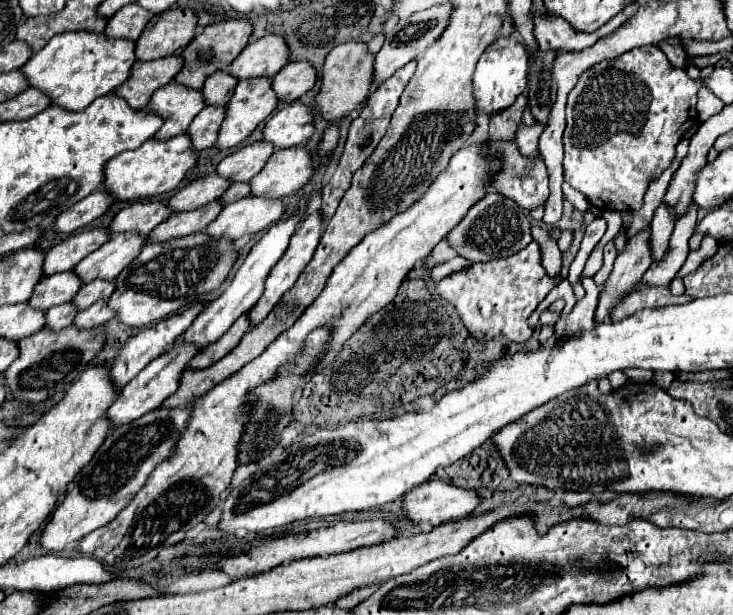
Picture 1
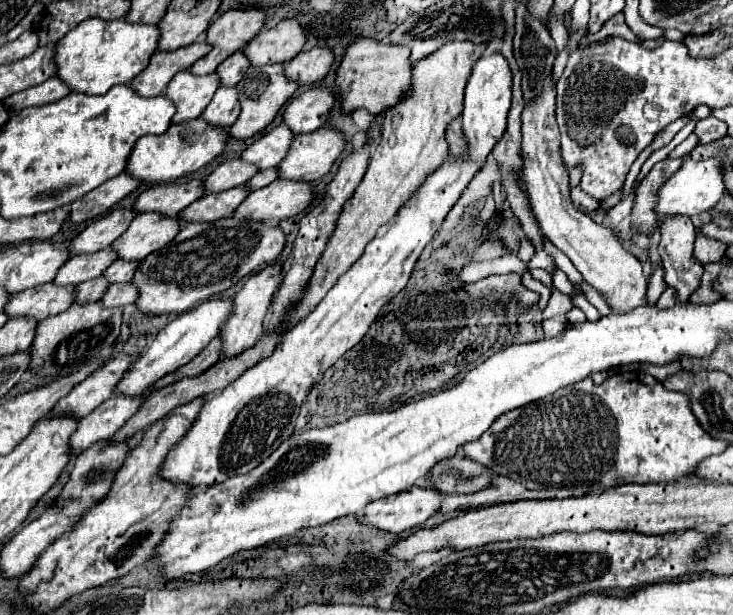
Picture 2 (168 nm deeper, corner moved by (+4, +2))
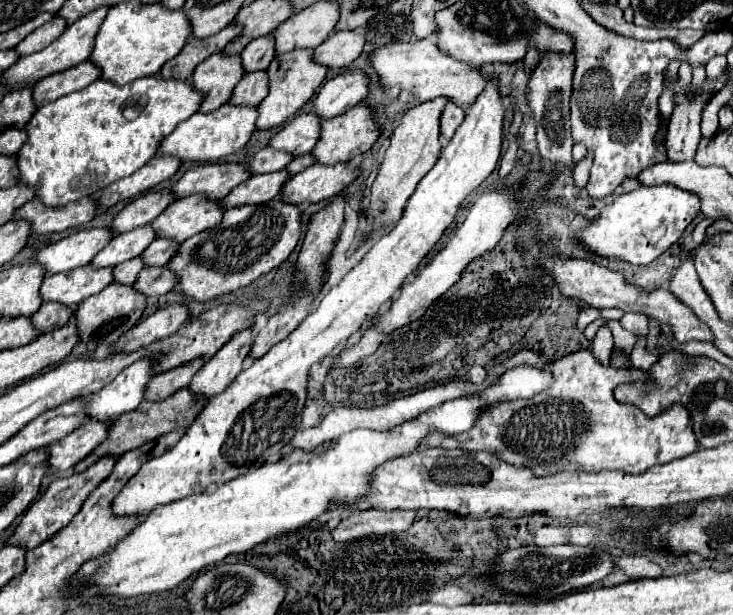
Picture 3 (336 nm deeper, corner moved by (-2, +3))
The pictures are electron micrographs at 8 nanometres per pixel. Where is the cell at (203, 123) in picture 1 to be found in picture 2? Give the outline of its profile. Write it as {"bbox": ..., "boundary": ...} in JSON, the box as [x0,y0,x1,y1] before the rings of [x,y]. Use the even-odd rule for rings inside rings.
{"bbox":[202,87,240,129],"boundary":[[[218,87],[210,105],[202,113],[202,119],[206,119],[210,125],[218,129],[228,129],[238,115],[240,115],[238,91],[234,87]]]}

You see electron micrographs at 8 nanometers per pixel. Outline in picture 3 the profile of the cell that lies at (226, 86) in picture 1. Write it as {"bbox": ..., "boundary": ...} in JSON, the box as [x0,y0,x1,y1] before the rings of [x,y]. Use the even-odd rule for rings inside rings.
{"bbox":[242,34,276,72],"boundary":[[[266,34],[262,38],[252,40],[244,50],[242,50],[242,64],[246,72],[256,72],[256,70],[266,70],[272,62],[272,58],[276,56],[276,48],[274,48],[274,38],[272,34]]]}

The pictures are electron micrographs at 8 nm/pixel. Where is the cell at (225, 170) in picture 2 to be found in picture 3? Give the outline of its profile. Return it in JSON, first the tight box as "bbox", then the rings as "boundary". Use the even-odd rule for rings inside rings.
{"bbox":[248,146,292,174],"boundary":[[[270,146],[262,148],[260,152],[256,152],[256,156],[248,162],[252,174],[264,174],[264,172],[276,172],[276,170],[284,170],[288,166],[288,162],[292,162],[292,154],[288,154],[286,150],[272,150]]]}

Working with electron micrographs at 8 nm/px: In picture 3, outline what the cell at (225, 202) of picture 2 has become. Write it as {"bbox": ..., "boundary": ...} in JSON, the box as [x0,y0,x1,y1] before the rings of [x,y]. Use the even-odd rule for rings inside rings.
{"bbox":[222,170,288,208],"boundary":[[[288,170],[268,172],[268,174],[254,174],[248,182],[236,186],[224,200],[222,206],[234,208],[242,204],[262,204],[280,196],[284,182],[288,182]]]}

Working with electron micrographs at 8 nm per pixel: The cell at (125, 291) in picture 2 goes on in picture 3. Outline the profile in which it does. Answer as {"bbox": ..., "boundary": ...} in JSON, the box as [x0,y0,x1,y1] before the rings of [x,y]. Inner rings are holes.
{"bbox":[134,266,178,296],"boundary":[[[148,266],[140,272],[134,288],[144,296],[162,296],[178,284],[176,274],[168,266]]]}

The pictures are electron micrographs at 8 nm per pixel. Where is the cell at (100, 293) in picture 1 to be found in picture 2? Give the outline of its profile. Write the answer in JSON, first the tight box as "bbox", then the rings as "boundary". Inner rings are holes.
{"bbox":[102,259,136,285],"boundary":[[[116,259],[104,273],[102,277],[104,279],[110,279],[110,285],[112,283],[124,283],[124,281],[130,281],[134,277],[134,271],[136,271],[136,261],[120,261]]]}

